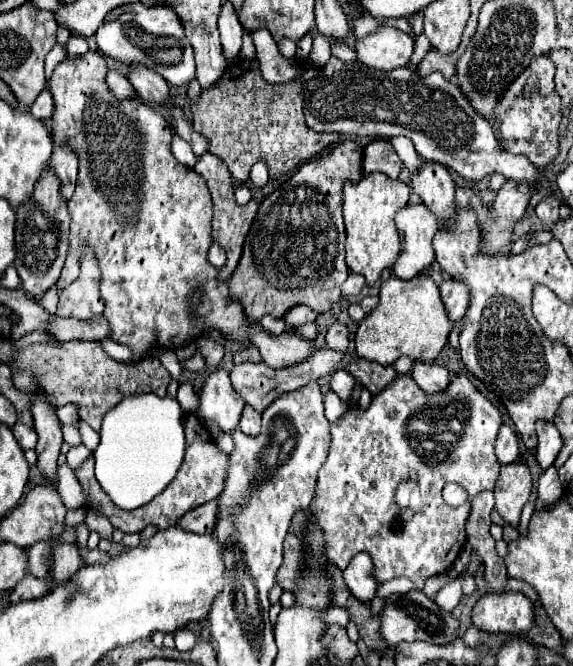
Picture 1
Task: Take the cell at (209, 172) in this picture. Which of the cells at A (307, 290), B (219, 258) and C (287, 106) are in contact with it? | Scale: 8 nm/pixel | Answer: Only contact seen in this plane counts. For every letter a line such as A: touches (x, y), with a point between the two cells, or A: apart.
A: touches (244, 240)
B: touches (223, 250)
C: touches (225, 165)

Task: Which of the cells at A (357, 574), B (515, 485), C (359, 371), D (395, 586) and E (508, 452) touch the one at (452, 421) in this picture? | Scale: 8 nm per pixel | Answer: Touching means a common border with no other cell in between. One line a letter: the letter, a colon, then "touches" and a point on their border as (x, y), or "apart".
A: touches (371, 560)
B: touches (497, 477)
C: touches (386, 386)
D: touches (400, 577)
E: touches (495, 445)

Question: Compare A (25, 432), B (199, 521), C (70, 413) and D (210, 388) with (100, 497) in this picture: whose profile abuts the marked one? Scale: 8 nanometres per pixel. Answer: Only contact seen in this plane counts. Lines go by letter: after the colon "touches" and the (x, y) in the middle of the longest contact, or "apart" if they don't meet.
A: apart
B: touches (194, 508)
C: apart
D: touches (199, 420)

